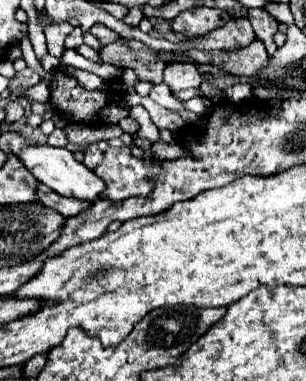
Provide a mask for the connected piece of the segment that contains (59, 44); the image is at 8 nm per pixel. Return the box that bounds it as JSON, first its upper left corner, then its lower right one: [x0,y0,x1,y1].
[45,23,73,57]

